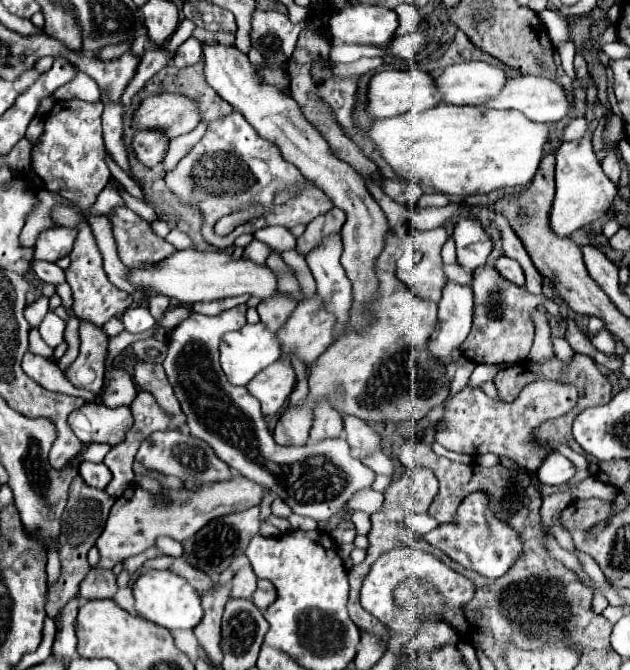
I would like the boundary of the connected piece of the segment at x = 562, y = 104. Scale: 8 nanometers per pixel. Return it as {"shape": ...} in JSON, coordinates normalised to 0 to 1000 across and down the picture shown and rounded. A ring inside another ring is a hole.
{"shape":[[[825,112],[825,115],[806,118],[806,124],[794,133],[794,139],[784,148],[778,148],[768,160],[771,163],[819,163],[819,166],[829,166],[841,181],[876,184],[898,175],[905,154],[898,151],[898,139],[886,121],[876,121],[867,115],[848,115],[848,112]]]}

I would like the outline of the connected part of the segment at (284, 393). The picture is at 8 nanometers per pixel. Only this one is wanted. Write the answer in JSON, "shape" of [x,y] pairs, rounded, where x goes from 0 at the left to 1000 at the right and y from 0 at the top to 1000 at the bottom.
{"shape":[[[435,539],[416,557],[410,557],[394,575],[394,587],[403,590],[416,604],[416,619],[435,619],[467,581],[470,560],[457,539]]]}

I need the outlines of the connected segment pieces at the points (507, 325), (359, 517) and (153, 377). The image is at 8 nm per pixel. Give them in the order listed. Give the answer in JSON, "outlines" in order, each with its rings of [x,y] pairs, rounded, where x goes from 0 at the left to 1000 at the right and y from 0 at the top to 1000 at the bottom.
{"outlines":[[[[778,393],[752,401],[749,434],[752,434],[752,479],[740,509],[730,515],[733,530],[752,542],[784,542],[784,545],[832,539],[848,509],[848,479],[841,467],[857,458],[860,443],[844,440],[832,428],[822,428],[813,419],[800,416]]],[[[562,763],[562,766],[559,766],[559,778],[562,778],[565,793],[568,793],[571,799],[584,799],[584,793],[587,793],[587,769],[584,769],[584,766]]],[[[219,539],[213,545],[213,569],[219,572],[222,581],[238,584],[248,599],[254,601],[254,607],[267,616],[267,619],[279,619],[286,616],[286,604],[283,596],[276,593],[273,575],[263,566],[260,548],[251,542],[235,542],[235,539]]]]}

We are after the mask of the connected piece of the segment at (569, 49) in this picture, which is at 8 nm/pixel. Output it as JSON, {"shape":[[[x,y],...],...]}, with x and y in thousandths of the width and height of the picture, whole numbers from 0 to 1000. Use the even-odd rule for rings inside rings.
{"shape":[[[898,61],[898,67],[892,64],[892,67],[886,67],[886,73],[883,73],[886,79],[889,79],[889,88],[892,88],[892,100],[895,100],[895,106],[908,115],[908,118],[914,118],[914,112],[911,112],[911,97],[908,97],[908,91],[911,91],[911,64],[908,61]]]}

